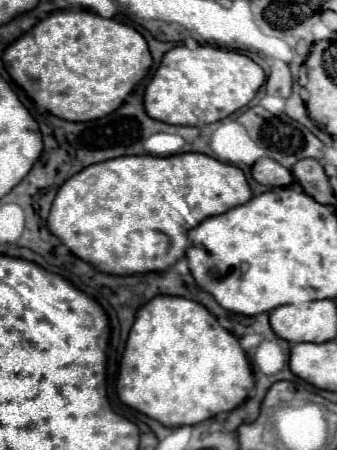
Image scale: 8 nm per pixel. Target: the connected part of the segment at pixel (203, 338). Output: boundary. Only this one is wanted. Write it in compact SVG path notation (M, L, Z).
M159 295L137 311L137 319L131 327L119 369L121 403L137 409L165 427L183 427L197 425L219 413L237 409L247 399L247 393L253 389L253 385L253 371L237 337L223 329L203 305L185 297Z

